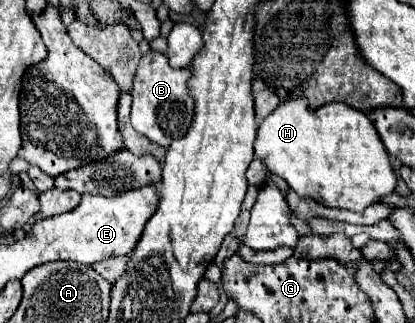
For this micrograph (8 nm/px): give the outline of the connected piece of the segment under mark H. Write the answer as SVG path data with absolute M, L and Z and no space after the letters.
M290 98L288 102L280 102L278 108L260 122L254 150L256 156L268 166L268 170L284 178L296 194L310 196L330 208L362 212L380 196L386 196L396 188L396 172L374 124L366 114L342 102L330 102L316 110L308 110L306 98Z

